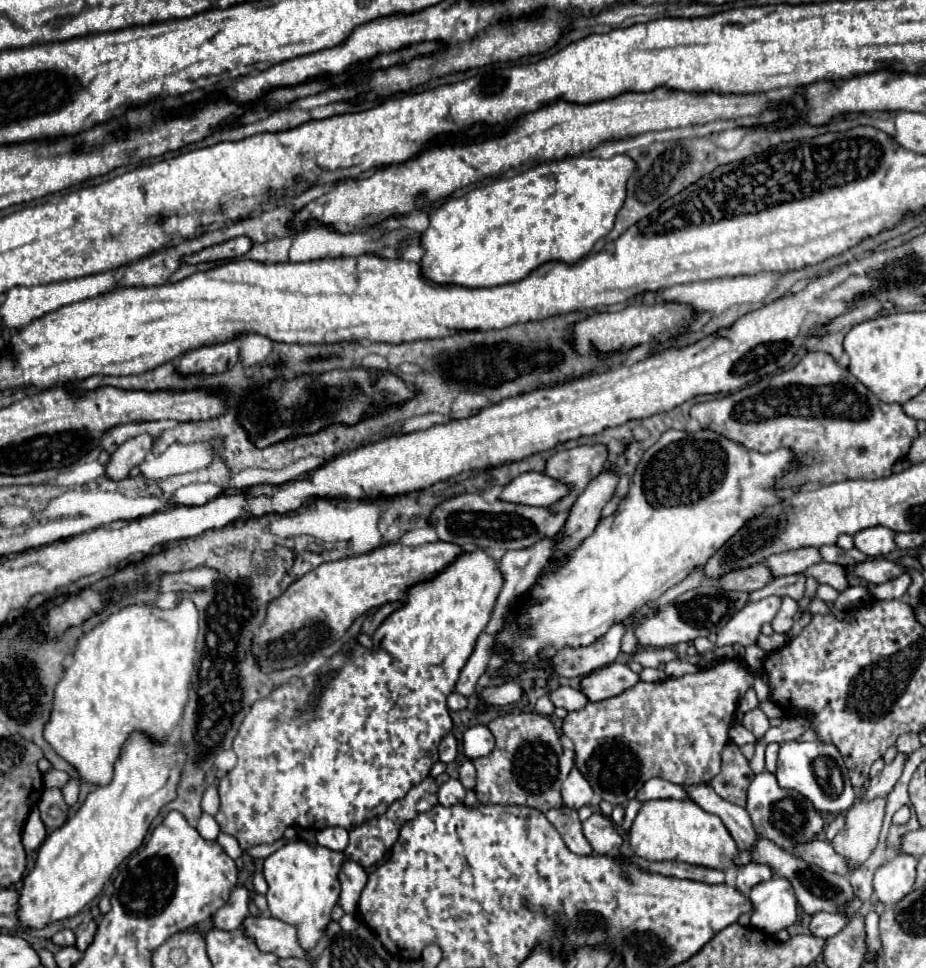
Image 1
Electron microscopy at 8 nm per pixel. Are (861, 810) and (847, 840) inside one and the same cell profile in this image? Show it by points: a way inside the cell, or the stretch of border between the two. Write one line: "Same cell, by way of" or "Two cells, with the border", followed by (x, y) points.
Same cell, by way of (860, 826)

